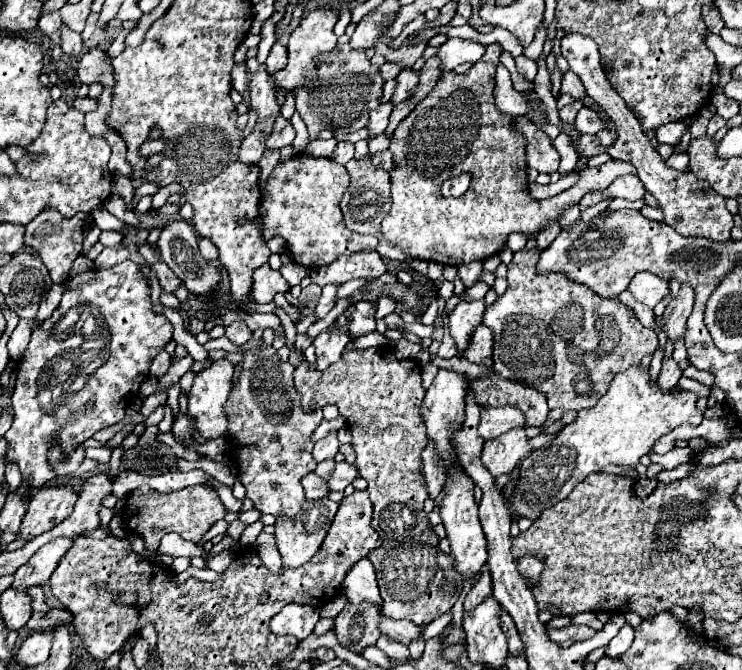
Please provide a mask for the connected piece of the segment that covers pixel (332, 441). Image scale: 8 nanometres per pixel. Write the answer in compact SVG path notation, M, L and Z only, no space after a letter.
M334 430L334 432L330 432L326 438L322 438L322 440L316 442L316 446L314 446L314 450L312 450L312 456L314 456L316 462L322 462L322 460L326 460L326 458L334 458L336 452L338 452L338 446L340 446L340 444L338 444L336 430Z

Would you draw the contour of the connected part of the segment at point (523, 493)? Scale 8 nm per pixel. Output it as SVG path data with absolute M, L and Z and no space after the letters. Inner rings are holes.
M642 364L614 376L608 392L596 406L580 410L576 422L562 428L562 432L544 448L532 450L520 464L520 480L510 498L510 510L518 516L536 520L536 516L560 500L564 500L578 482L590 472L600 472L606 466L634 466L652 444L676 426L688 422L698 426L704 416L696 408L698 396L680 386L664 392L658 382L650 382L650 368Z

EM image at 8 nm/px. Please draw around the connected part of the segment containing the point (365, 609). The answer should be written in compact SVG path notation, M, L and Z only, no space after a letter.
M370 602L360 604L348 604L338 616L336 616L336 636L338 642L356 652L362 654L364 648L374 646L376 638L380 638L380 608L376 608Z

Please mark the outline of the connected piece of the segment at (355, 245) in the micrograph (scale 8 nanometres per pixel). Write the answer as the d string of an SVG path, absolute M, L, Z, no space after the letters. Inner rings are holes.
M294 154L286 162L278 162L268 182L264 184L264 230L262 238L268 242L274 236L286 240L294 262L314 268L334 262L338 256L350 256L362 250L374 252L378 238L354 234L346 228L340 200L348 188L348 172L332 158L314 158L308 154Z

